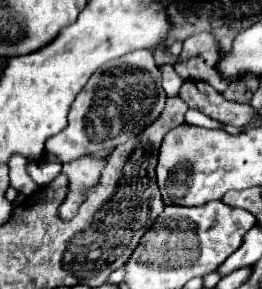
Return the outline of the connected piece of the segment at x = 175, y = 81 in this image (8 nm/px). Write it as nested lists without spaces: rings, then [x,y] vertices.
[[[162,66],[162,76],[164,76],[164,90],[168,96],[174,96],[178,94],[180,86],[182,86],[182,78],[176,74],[174,66]]]

